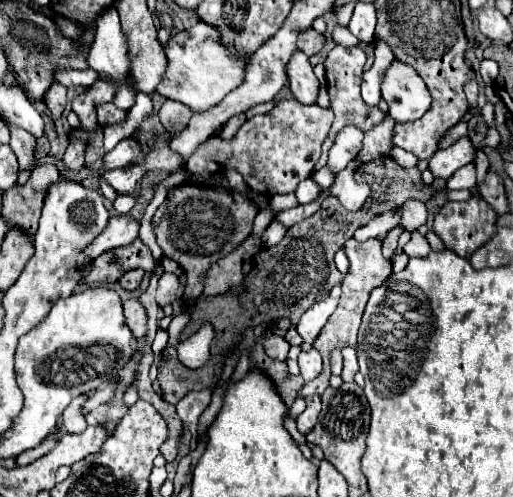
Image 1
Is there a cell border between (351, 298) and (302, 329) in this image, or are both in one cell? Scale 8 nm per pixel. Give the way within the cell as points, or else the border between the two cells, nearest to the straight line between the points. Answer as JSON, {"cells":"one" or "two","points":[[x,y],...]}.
{"cells":"two","points":[[312,344],[326,325],[328,318],[331,318],[334,310],[338,307],[339,299]]}

